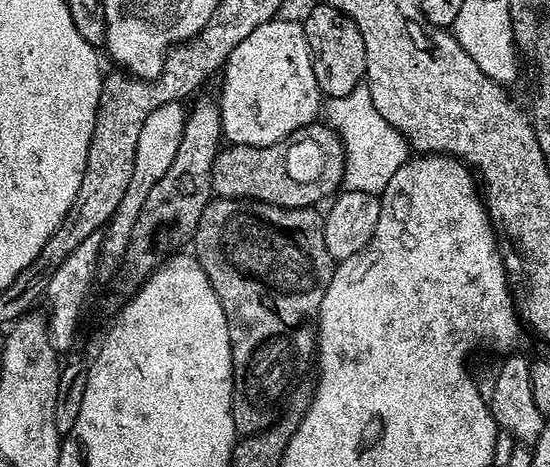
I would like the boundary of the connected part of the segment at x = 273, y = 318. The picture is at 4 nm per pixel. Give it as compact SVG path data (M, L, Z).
M216 197L202 211L202 219L198 219L194 256L202 271L206 271L218 303L222 303L230 335L232 414L237 434L269 429L281 412L286 394L301 380L300 372L313 360L322 295L326 295L334 268L323 229L324 218L319 208L291 209L265 201L240 201L237 197Z

